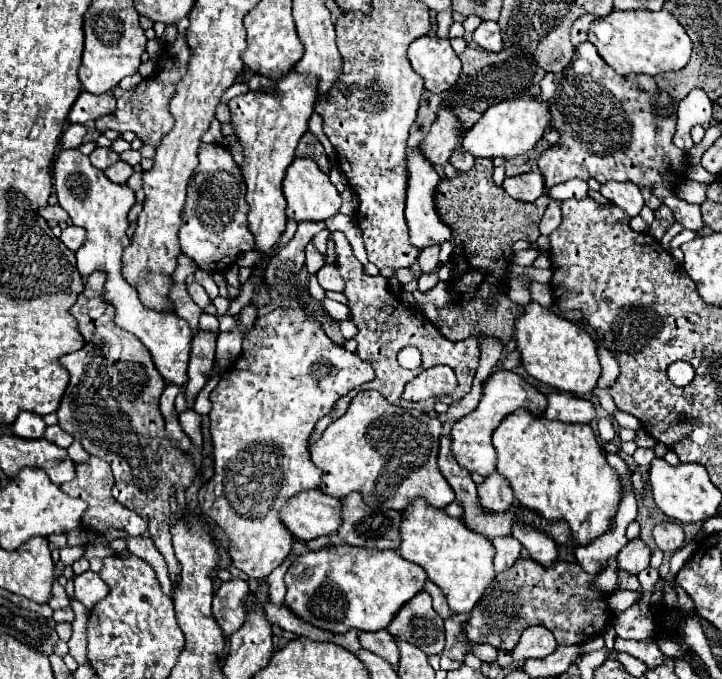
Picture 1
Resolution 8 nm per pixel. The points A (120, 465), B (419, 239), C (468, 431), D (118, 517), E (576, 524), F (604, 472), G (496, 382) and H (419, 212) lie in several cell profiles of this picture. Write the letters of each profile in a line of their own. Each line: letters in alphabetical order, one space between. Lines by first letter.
A
B H
C G
D
E F

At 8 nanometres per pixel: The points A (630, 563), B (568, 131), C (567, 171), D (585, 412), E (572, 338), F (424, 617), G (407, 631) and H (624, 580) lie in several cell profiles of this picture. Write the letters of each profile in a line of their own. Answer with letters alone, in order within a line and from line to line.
A
B C
D
E
F G
H

